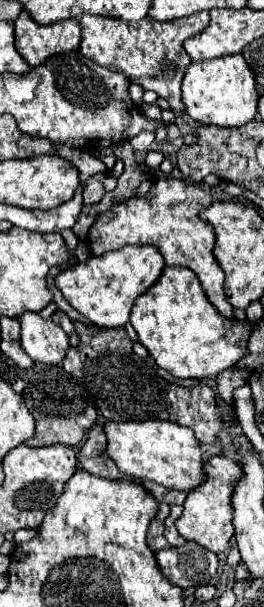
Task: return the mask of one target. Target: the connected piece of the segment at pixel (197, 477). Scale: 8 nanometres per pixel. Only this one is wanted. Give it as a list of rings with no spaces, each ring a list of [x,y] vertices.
[[[112,421],[104,425],[104,435],[106,455],[128,477],[150,479],[178,491],[190,491],[206,477],[202,471],[200,443],[188,427],[178,427],[170,421]]]

